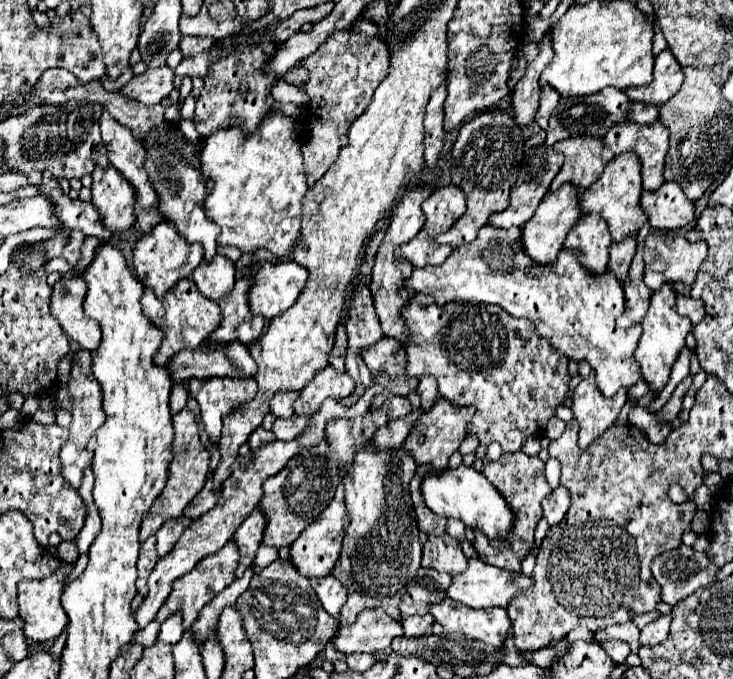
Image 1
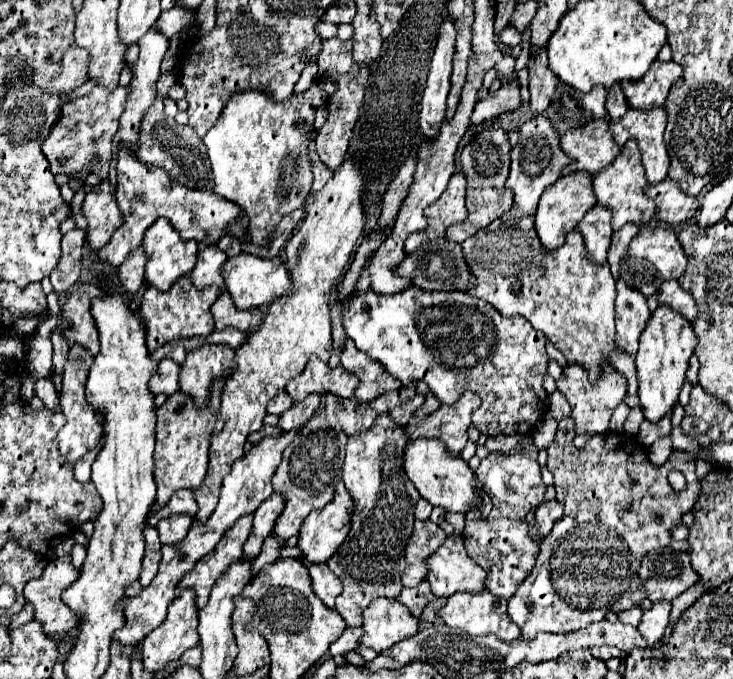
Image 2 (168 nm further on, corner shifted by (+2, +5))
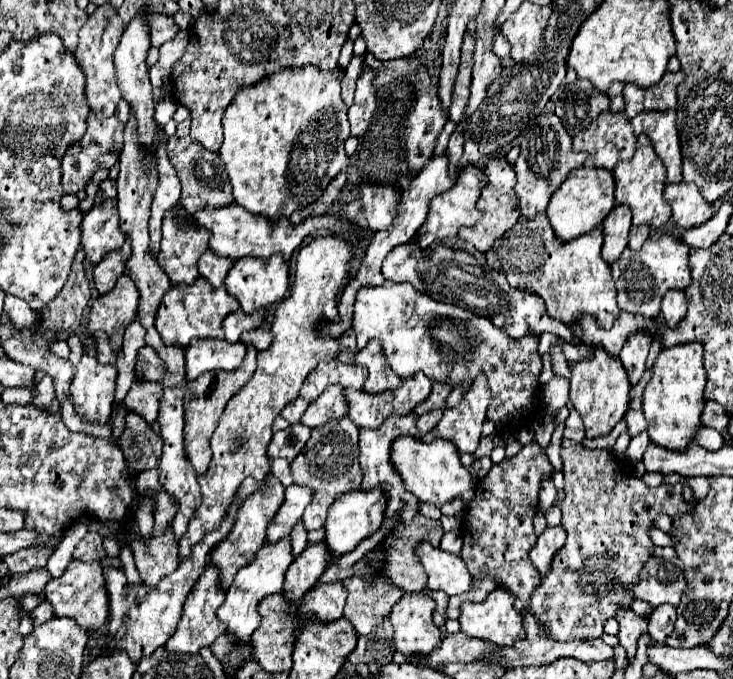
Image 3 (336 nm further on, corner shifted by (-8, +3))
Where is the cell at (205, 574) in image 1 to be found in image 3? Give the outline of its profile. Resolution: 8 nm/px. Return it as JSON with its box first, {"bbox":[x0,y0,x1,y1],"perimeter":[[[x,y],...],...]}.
{"bbox":[211,474,285,588],"perimeter":[[[273,474],[267,476],[267,482],[271,482],[271,486],[267,486],[267,490],[259,490],[259,494],[251,494],[251,498],[247,498],[247,502],[243,502],[243,508],[239,508],[239,512],[237,512],[233,530],[211,552],[211,564],[219,568],[223,588],[231,586],[237,570],[241,570],[243,566],[251,564],[251,560],[255,560],[257,550],[265,544],[265,530],[285,500],[285,488]]]}

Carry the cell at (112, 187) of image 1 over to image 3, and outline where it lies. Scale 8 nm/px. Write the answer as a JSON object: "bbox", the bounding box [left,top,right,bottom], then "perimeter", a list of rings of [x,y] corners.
{"bbox":[81,200,125,264],"perimeter":[[[105,200],[85,214],[81,224],[81,244],[85,258],[91,264],[101,262],[107,252],[119,250],[123,246],[125,236],[119,230],[117,216],[115,200]]]}

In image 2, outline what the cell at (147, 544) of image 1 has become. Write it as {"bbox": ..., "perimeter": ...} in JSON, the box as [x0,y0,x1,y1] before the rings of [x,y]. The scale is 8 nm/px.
{"bbox":[139,524,161,588],"perimeter":[[[149,524],[145,526],[143,534],[145,534],[145,558],[143,558],[143,568],[141,568],[139,582],[145,588],[157,572],[157,566],[159,566],[159,560],[161,560],[161,542],[159,542],[157,530]]]}

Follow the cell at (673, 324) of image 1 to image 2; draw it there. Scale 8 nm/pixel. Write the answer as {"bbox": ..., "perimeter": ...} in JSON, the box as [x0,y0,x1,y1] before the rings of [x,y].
{"bbox":[635,304,697,422],"perimeter":[[[659,304],[657,310],[647,320],[647,326],[639,340],[639,350],[635,354],[639,402],[649,422],[661,420],[677,404],[677,396],[683,386],[687,364],[695,344],[697,344],[697,336],[691,328],[691,322],[685,320],[685,316],[673,312],[673,308],[665,308],[665,304]]]}

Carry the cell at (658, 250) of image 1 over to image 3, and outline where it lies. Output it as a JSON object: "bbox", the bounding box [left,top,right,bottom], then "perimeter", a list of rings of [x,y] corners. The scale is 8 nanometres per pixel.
{"bbox":[611,234,691,318],"perimeter":[[[653,234],[645,240],[641,250],[627,248],[621,254],[621,258],[611,264],[611,274],[615,280],[615,288],[617,288],[619,308],[655,318],[655,316],[659,316],[657,300],[661,300],[665,296],[665,292],[671,288],[685,290],[691,284],[691,270],[689,270],[689,264],[683,264],[683,268],[681,268],[681,264],[669,264],[669,270],[661,270],[661,266],[653,266],[653,264],[647,266],[647,254],[651,248],[687,248],[687,244],[683,244],[681,240],[667,236],[667,234]]]}

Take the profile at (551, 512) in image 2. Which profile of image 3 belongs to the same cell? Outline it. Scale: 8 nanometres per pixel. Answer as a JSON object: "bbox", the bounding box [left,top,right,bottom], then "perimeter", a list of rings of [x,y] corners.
{"bbox":[531,526,565,574],"perimeter":[[[563,526],[547,528],[539,538],[535,548],[531,550],[531,562],[539,570],[539,574],[547,574],[553,556],[565,546],[565,530]]]}

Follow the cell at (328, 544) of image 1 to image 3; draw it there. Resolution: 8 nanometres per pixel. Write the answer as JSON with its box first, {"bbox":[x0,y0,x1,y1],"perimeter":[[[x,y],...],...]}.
{"bbox":[325,490,387,558],"perimeter":[[[355,490],[355,492],[341,494],[331,504],[331,510],[329,510],[329,516],[325,522],[325,530],[327,530],[325,544],[329,546],[329,552],[335,558],[341,554],[353,552],[361,540],[369,538],[371,534],[375,534],[381,528],[385,508],[387,508],[387,494],[383,494],[383,490]]]}

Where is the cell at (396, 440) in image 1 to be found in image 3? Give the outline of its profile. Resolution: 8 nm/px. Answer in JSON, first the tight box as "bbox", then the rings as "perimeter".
{"bbox":[415,382,453,416],"perimeter":[[[433,382],[433,390],[429,394],[429,398],[425,402],[421,402],[417,408],[415,408],[415,414],[421,416],[433,408],[445,408],[445,402],[447,402],[447,396],[453,388],[451,386],[443,386],[443,382]]]}

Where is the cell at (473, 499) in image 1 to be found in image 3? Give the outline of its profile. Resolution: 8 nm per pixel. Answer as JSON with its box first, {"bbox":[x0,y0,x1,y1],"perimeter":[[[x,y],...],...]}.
{"bbox":[393,436,475,506],"perimeter":[[[403,436],[393,442],[393,466],[399,470],[399,476],[403,478],[403,484],[411,494],[419,498],[419,502],[429,502],[435,506],[443,506],[445,502],[453,498],[463,498],[465,504],[471,502],[475,490],[473,490],[473,478],[469,470],[459,462],[459,452],[451,442],[435,440],[431,444],[419,442],[419,438]]]}

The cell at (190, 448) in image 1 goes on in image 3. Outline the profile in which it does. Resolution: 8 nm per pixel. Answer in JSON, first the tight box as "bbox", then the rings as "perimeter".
{"bbox":[185,346,257,474],"perimeter":[[[247,346],[245,362],[233,370],[233,372],[223,372],[223,370],[209,370],[207,374],[201,374],[197,380],[187,384],[187,394],[185,394],[185,452],[193,468],[203,474],[209,468],[211,462],[211,434],[215,432],[219,418],[229,402],[229,398],[239,392],[253,376],[257,368],[257,350],[253,346]]]}

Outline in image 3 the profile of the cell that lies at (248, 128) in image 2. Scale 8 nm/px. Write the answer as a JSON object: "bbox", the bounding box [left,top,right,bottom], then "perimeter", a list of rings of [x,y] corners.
{"bbox":[219,68,349,222],"perimeter":[[[287,68],[235,94],[223,116],[225,140],[219,156],[225,162],[227,174],[233,184],[233,196],[239,206],[249,210],[251,214],[263,214],[271,222],[277,222],[279,216],[289,218],[295,210],[303,210],[313,204],[325,192],[327,184],[347,168],[349,156],[343,144],[349,138],[349,122],[347,108],[341,100],[341,80],[341,68]]]}

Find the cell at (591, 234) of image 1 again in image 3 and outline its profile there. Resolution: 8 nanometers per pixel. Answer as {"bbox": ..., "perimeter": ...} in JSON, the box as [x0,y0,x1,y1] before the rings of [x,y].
{"bbox":[603,206,631,264],"perimeter":[[[615,206],[609,216],[603,220],[603,260],[607,264],[613,264],[621,252],[627,248],[631,228],[631,210],[627,206]]]}

